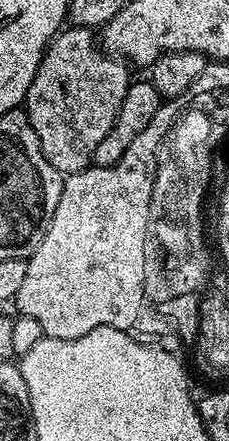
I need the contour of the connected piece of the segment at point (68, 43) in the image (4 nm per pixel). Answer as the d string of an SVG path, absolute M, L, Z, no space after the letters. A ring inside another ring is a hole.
M69 26L62 29L45 49L39 72L35 72L31 88L27 88L23 109L29 117L31 128L35 128L35 136L39 136L43 156L47 156L47 160L62 176L89 169L93 153L99 148L103 136L111 132L119 116L119 108L123 108L123 100L131 85L128 69L130 67L122 59L102 49L98 35L88 26Z

